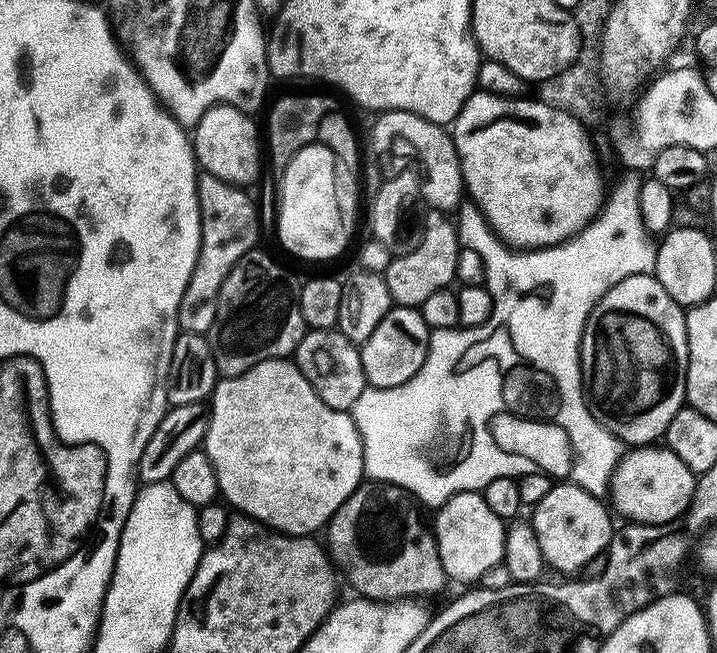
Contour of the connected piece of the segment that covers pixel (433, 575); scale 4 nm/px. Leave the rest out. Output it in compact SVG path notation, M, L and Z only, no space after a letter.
M361 482L352 491L350 498L346 498L346 502L342 502L342 506L338 506L338 510L326 525L326 533L328 532L326 551L333 565L338 569L339 575L343 579L344 576L348 579L349 586L356 591L353 593L372 600L422 598L420 596L426 592L438 591L443 584L446 584L446 577L444 567L440 561L440 555L438 554L436 537L423 511L418 514L418 524L412 522L410 538L406 542L406 548L404 548L402 556L396 560L396 564L390 564L390 568L384 568L384 566L372 568L372 566L368 566L366 562L362 562L356 556L354 532L352 532L354 528L352 526L354 526L354 518L358 514L358 508L360 508L360 504L364 500L364 494L368 490L370 490L370 482Z

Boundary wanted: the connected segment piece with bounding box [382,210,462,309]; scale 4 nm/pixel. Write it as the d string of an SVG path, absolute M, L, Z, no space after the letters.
M435 210L429 211L427 213L429 216L422 220L422 228L424 224L424 233L420 236L420 241L417 242L416 245L413 246L409 252L404 252L401 254L393 255L392 261L390 262L390 266L386 266L386 270L384 271L383 278L386 282L386 290L390 290L390 298L392 299L393 305L399 306L401 308L414 308L419 309L420 304L422 302L426 302L426 298L429 294L434 294L434 290L442 290L443 288L449 287L456 280L456 259L458 258L458 254L460 253L460 249L462 247L460 243L459 236L456 235L456 226L455 223L445 213L438 212Z

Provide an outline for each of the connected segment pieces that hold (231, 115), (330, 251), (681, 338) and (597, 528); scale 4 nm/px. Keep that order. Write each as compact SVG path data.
M216 104L196 124L194 129L194 155L199 167L203 171L222 178L227 184L248 186L248 183L260 172L260 156L262 160L262 132L256 129L256 124L251 115L229 104Z
M313 142L282 169L280 180L280 240L288 252L304 260L332 260L344 252L346 233L334 195L336 159L325 144Z
M652 274L612 287L592 308L580 342L581 389L596 421L617 441L625 440L628 446L651 445L663 437L670 418L685 407L685 315Z
M571 482L553 483L550 494L546 494L546 498L542 498L542 502L538 502L531 509L530 519L534 526L534 534L538 534L538 546L544 555L545 565L549 569L557 568L560 572L572 572L568 574L576 574L579 568L584 568L596 555L603 553L608 547L608 543L612 541L614 531L614 523L608 517L609 509L604 509L605 501L601 497L592 495L584 488L579 488L577 484Z

